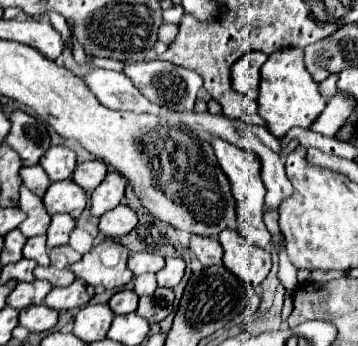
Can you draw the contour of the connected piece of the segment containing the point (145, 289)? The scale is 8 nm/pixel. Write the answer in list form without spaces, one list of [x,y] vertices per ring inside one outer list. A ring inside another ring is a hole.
[[[143,273],[139,277],[135,277],[135,293],[137,295],[153,295],[153,291],[157,289],[157,281],[153,273]]]

